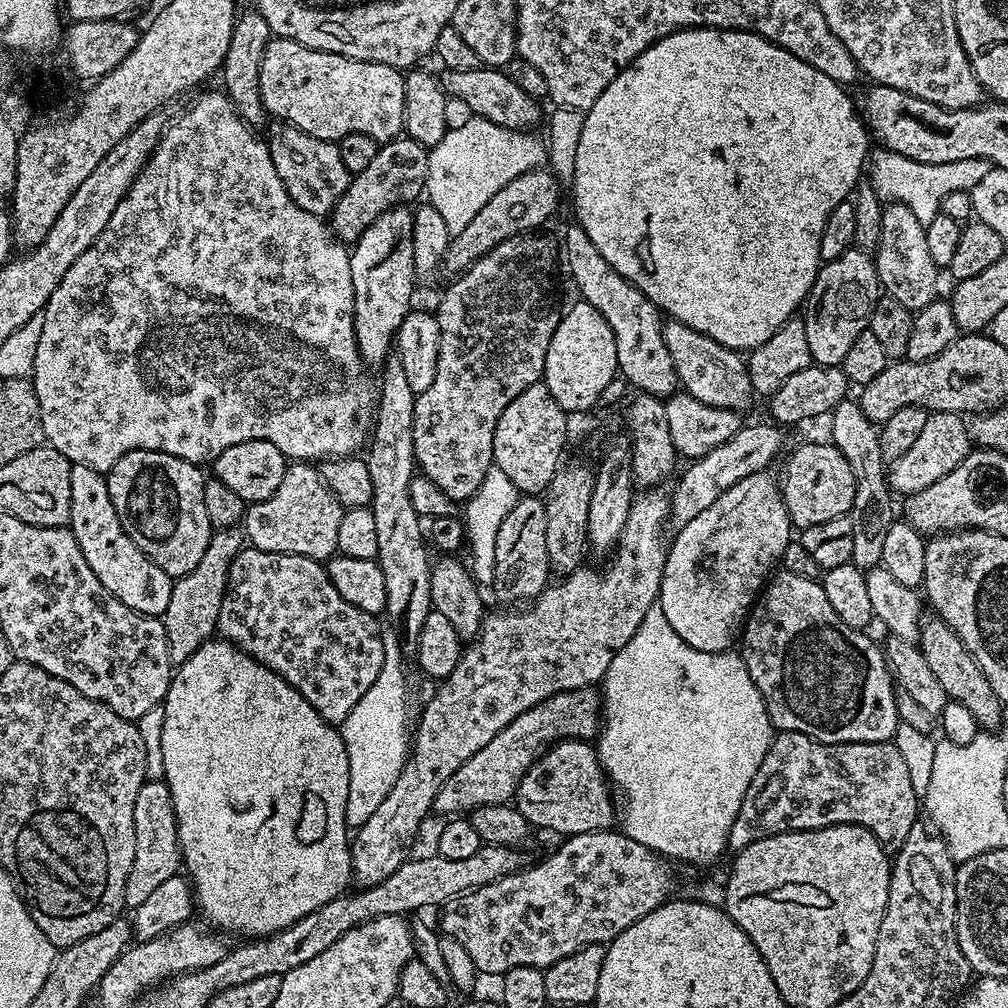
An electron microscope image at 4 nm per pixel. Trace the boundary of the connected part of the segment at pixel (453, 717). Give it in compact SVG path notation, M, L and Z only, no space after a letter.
M644 490L644 492L633 499L630 506L630 514L624 523L624 529L620 535L620 543L616 545L611 553L608 565L599 572L596 568L588 568L589 566L581 566L575 568L574 571L567 573L557 582L549 583L548 587L531 601L527 606L521 607L519 610L500 610L504 612L489 611L483 622L480 623L480 635L475 640L471 641L461 651L460 661L458 666L454 666L454 670L445 680L439 685L440 688L428 700L428 705L424 708L424 713L420 716L420 725L415 725L414 739L410 744L410 751L407 760L404 762L402 774L398 774L398 782L394 782L394 790L390 790L390 794L386 794L386 799L383 800L382 806L378 806L378 810L374 810L374 814L361 828L355 829L354 835L350 840L352 850L352 879L361 889L369 888L370 886L378 886L378 882L382 882L386 878L390 878L390 874L394 874L394 870L398 870L398 866L402 866L404 861L409 859L412 848L412 843L416 840L416 835L420 832L420 823L428 816L428 811L433 811L436 795L438 790L442 790L442 786L446 782L446 778L450 778L450 774L454 774L454 770L458 770L470 758L474 758L474 754L478 754L478 750L482 750L482 746L486 746L486 742L490 742L490 738L494 738L502 730L506 730L506 726L510 726L510 722L514 722L514 718L518 718L518 714L522 714L526 710L530 710L534 706L538 706L546 698L550 698L554 694L562 694L570 690L578 690L579 688L590 688L599 685L603 681L606 670L610 666L610 662L614 662L614 654L618 654L618 650L622 650L622 646L626 646L626 642L630 642L630 638L634 638L634 634L638 630L638 626L642 626L642 618L646 618L646 610L650 610L650 606L658 603L660 594L660 583L662 582L662 574L664 573L664 563L668 557L666 551L666 540L664 544L663 536L666 533L666 524L668 518L668 506L670 496L664 490Z

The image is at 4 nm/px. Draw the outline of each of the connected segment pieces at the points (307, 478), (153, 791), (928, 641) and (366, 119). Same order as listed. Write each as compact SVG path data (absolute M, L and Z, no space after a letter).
M292 462L285 467L282 482L278 482L278 490L270 498L247 505L242 531L247 543L258 550L327 562L337 555L338 526L344 513L335 494L324 485L319 467L308 462Z
M145 779L144 784L138 790L138 798L134 798L134 866L130 866L130 874L126 878L126 894L124 903L129 909L136 909L146 902L146 898L157 886L162 886L166 878L177 875L182 868L182 853L180 851L180 839L178 838L178 826L174 814L174 802L172 795L164 780Z
M932 618L932 621L925 621L921 625L918 647L924 653L930 670L936 675L948 698L965 706L966 710L974 716L977 725L985 731L998 729L1004 705L994 693L994 688L990 686L989 679L982 673L975 658L966 650L964 643L957 638L956 632L946 627L943 620Z
M273 38L260 71L262 100L269 117L293 124L319 140L339 142L350 134L366 134L378 142L394 140L405 131L405 73L385 64L346 58Z

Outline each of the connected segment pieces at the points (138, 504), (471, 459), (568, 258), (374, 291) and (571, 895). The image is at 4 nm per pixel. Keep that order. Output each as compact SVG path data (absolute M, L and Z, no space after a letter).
M134 450L106 473L114 510L130 538L170 577L190 574L206 554L214 531L206 514L205 473L197 465L165 452Z
M531 231L512 236L509 240L504 240L498 246L494 246L494 250L490 250L482 258L478 258L478 262L474 262L465 272L459 273L453 279L456 281L445 290L444 297L440 300L440 309L435 309L434 312L440 327L437 373L434 374L433 385L417 395L414 406L413 444L419 471L426 478L430 478L434 482L434 486L438 486L438 490L442 490L442 494L446 494L453 502L467 501L468 497L473 496L478 490L478 486L482 486L482 480L494 467L492 462L494 426L498 422L502 410L506 410L506 406L510 406L510 402L514 402L514 398L518 398L518 394L522 394L522 390L526 390L526 386L541 383L544 375L546 350L550 350L550 338L554 338L554 330L558 326L556 312L552 312L552 308L548 308L548 300L544 300L544 296L548 296L548 284L554 279L555 272L552 271L556 268L556 260L558 264L558 248L557 245L555 248L546 237L536 235L540 234Z
M572 222L564 232L564 248L562 244L562 260L568 263L570 279L576 284L576 291L583 303L594 306L606 322L610 322L610 330L614 330L614 342L618 350L616 363L619 375L625 376L643 395L667 398L677 391L678 381L674 362L670 362L670 352L662 342L662 313L659 308L648 301L646 294L638 290L602 254L598 254L594 242L586 235L580 225Z
M407 207L391 208L379 216L354 243L348 257L354 282L354 332L365 365L383 365L393 355L399 327L413 307L412 291L418 277L414 270L414 222Z
M623 831L587 832L577 836L569 836L563 843L564 845L557 852L550 853L537 868L521 867L519 870L511 872L509 876L504 876L500 880L495 880L494 883L487 884L481 888L475 888L473 892L455 896L454 899L447 900L443 904L441 912L444 913L440 916L440 924L438 923L439 931L445 937L459 942L466 949L466 954L470 954L470 958L474 958L474 966L477 973L484 974L484 972L489 972L490 975L496 978L505 972L514 970L515 967L536 967L543 970L550 967L554 962L558 962L562 958L566 958L591 944L607 946L611 944L614 938L618 938L618 934L622 934L622 930L634 926L634 922L638 922L638 918L646 918L646 914L658 910L658 906L662 906L673 895L672 872L664 865L667 863L657 853L650 851L649 848L642 846L638 842L634 842L634 838L625 836Z

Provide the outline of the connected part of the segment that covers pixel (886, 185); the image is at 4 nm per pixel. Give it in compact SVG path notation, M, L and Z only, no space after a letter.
M873 151L870 156L870 181L873 190L881 201L905 204L923 225L929 224L936 217L944 196L971 190L978 181L986 178L990 167L988 161L982 158L962 158L962 162L927 164L914 162L914 158L906 158L897 152L879 151Z

